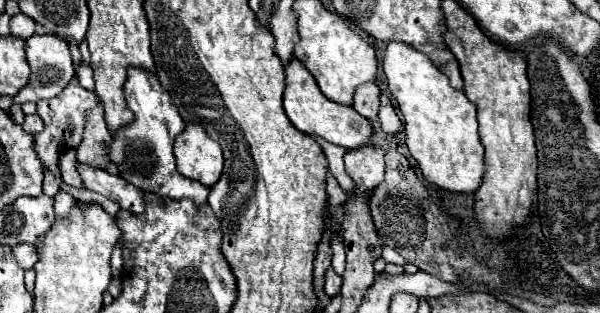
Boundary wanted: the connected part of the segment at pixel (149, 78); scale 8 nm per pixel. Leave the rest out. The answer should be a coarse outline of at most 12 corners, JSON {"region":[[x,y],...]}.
{"region":[[130,68],[136,114],[112,136],[120,176],[158,196],[208,202],[178,174],[172,144],[184,132],[156,74]]}

